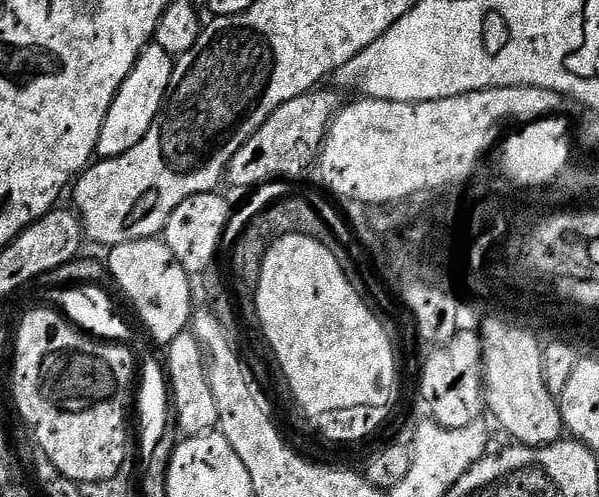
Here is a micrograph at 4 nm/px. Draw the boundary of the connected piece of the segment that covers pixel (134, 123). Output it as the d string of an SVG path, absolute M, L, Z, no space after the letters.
M149 43L142 50L130 75L126 75L110 111L102 123L102 131L98 135L96 144L95 156L97 158L117 157L130 151L130 147L137 145L146 135L146 131L150 131L158 111L164 106L164 96L167 95L170 87L173 64L173 54L162 51L162 47L158 47L154 43Z

